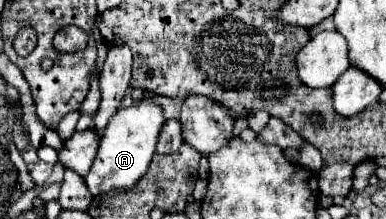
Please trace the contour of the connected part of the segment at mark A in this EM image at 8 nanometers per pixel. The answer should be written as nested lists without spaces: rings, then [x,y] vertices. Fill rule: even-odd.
[[[151,100],[133,102],[133,106],[119,110],[109,120],[109,126],[105,128],[99,142],[97,158],[93,160],[93,166],[85,176],[85,184],[93,196],[115,190],[115,188],[131,190],[137,184],[137,180],[147,172],[149,162],[155,154],[155,144],[157,144],[163,122],[165,122],[163,110]]]

